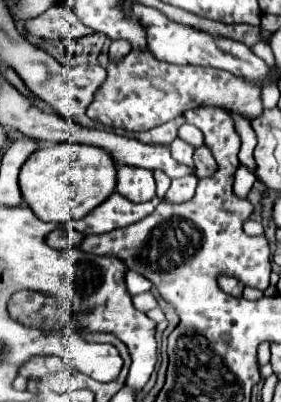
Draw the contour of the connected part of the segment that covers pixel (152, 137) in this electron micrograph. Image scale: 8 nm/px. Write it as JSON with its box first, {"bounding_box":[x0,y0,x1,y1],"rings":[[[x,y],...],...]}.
{"bounding_box":[127,116,185,144],"rings":[[[179,116],[179,118],[167,122],[167,124],[159,126],[159,128],[153,128],[149,132],[129,132],[127,136],[129,138],[135,138],[135,140],[139,140],[143,144],[169,144],[177,136],[177,130],[183,124],[185,124],[185,118]]]}

